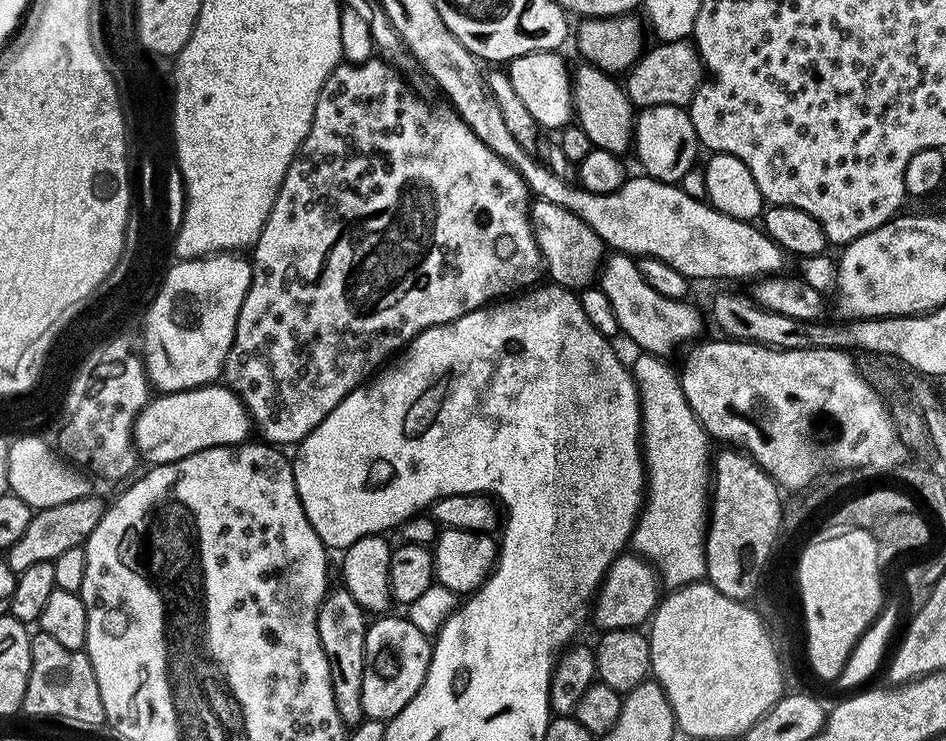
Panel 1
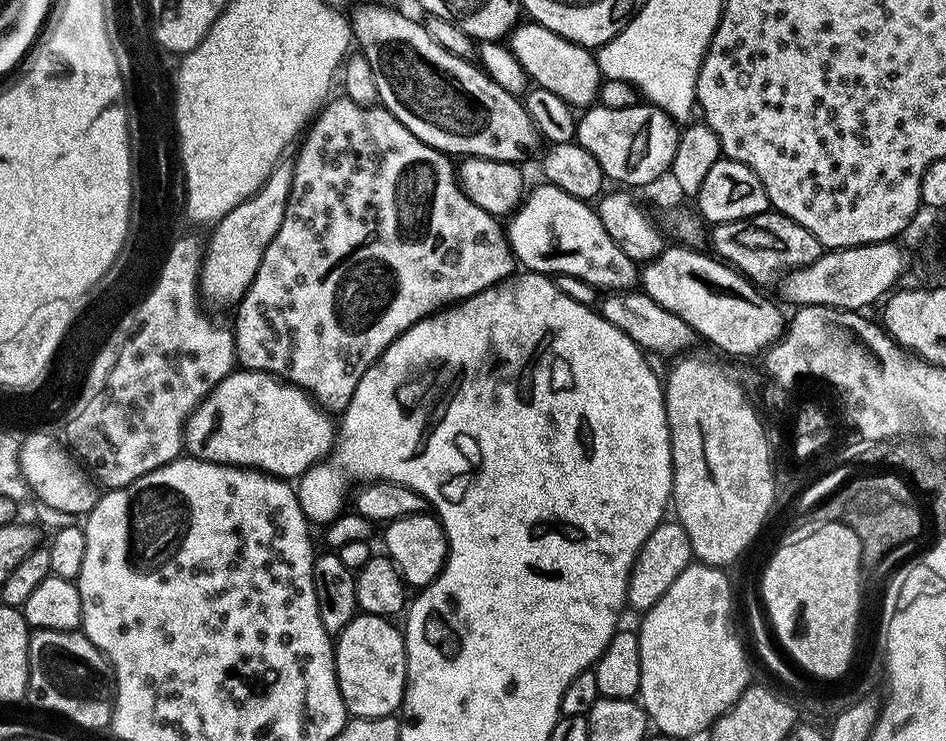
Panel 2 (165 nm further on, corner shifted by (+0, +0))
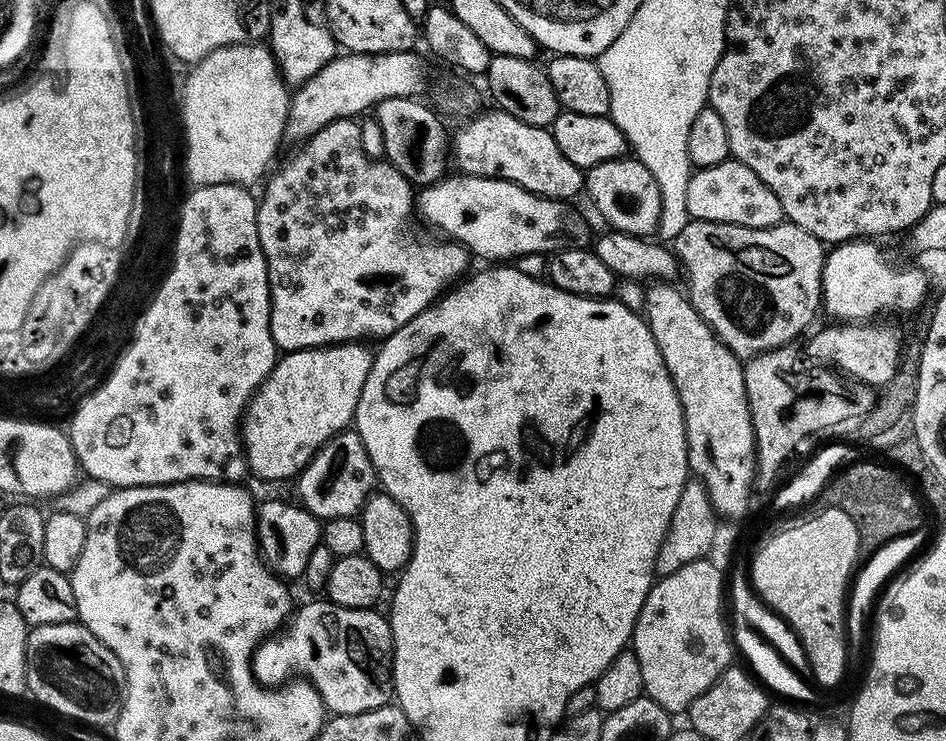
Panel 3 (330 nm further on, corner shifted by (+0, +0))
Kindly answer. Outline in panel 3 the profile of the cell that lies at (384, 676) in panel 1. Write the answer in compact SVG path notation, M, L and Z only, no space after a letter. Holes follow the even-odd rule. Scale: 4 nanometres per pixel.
M324 598L312 600L309 604L304 604L299 608L300 605L295 609L294 615L287 621L286 627L283 630L269 636L267 640L263 640L256 647L256 653L252 655L252 673L256 675L257 682L265 686L279 686L296 677L306 679L318 690L325 709L337 716L362 714L366 710L385 707L394 696L394 689L392 687L392 625L389 617L387 615L379 616L379 611L370 608L343 608Z

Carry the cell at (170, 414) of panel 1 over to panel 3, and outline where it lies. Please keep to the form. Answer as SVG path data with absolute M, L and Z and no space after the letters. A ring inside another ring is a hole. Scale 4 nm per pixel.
M360 342L330 344L327 348L307 348L297 352L284 352L272 367L272 372L252 395L244 410L242 421L242 447L251 475L264 480L288 480L299 477L300 472L316 457L316 452L327 440L345 431L356 419L358 398L362 386L372 369L373 349L363 348Z

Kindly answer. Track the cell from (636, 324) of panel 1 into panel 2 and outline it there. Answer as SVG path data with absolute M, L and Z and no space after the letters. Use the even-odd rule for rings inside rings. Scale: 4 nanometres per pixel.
M540 182L531 192L532 189L506 220L508 245L521 269L539 272L549 278L573 275L596 290L632 290L637 287L637 261L622 254L618 242L606 234L602 218L589 201L579 200L547 182Z

